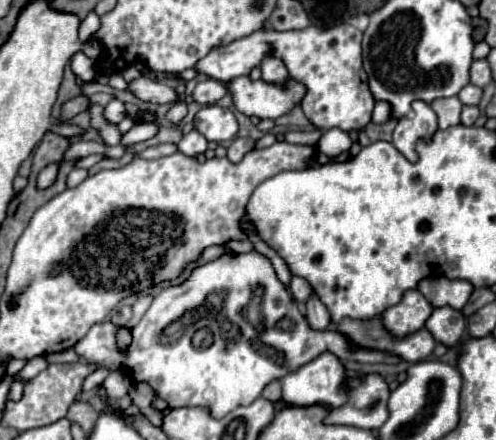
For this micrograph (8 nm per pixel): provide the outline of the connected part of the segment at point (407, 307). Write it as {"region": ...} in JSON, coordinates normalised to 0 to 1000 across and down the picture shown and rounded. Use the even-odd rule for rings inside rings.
{"region":[[[825,661],[804,693],[792,693],[772,711],[772,739],[792,766],[808,770],[853,748],[869,711],[873,698],[849,666]]]}

